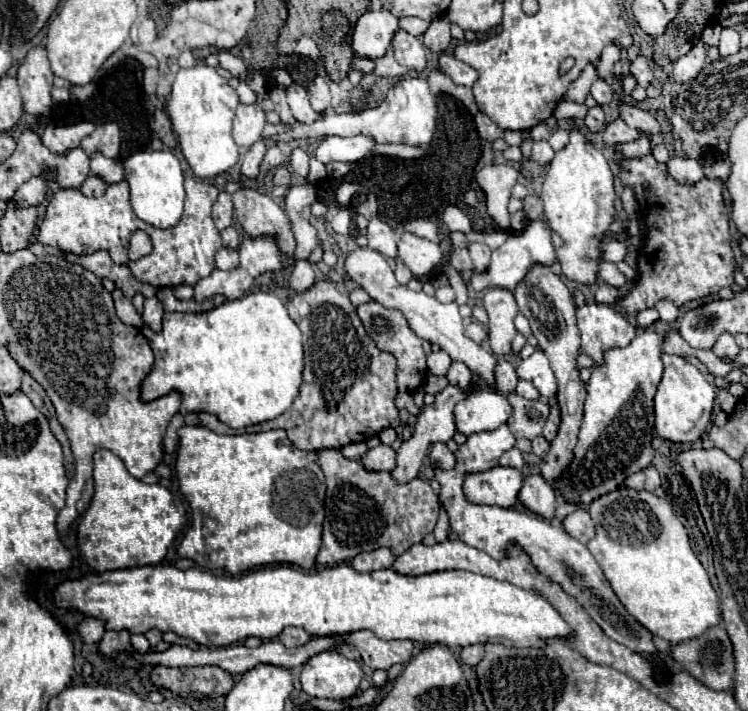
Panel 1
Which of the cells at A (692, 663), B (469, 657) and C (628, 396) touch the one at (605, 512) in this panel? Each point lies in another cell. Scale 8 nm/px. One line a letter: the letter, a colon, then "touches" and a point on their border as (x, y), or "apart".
A: touches (695, 637)
B: apart
C: touches (597, 498)

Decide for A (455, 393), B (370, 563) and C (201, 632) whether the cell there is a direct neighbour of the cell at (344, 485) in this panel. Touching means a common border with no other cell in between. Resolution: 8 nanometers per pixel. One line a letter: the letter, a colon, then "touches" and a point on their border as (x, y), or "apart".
A: touches (400, 482)
B: touches (374, 550)
C: touches (331, 566)

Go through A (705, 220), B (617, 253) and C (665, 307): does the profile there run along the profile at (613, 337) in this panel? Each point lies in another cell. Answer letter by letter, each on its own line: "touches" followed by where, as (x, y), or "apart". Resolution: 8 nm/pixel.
A: touches (622, 312)
B: apart
C: apart

